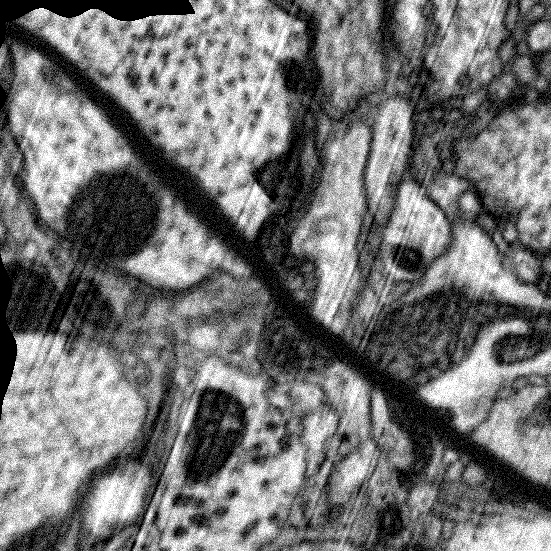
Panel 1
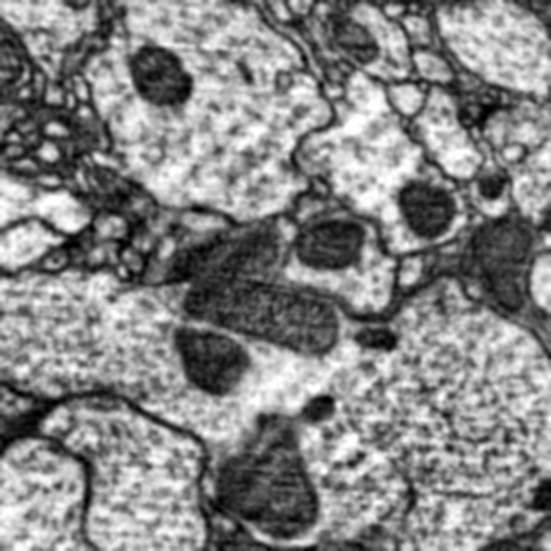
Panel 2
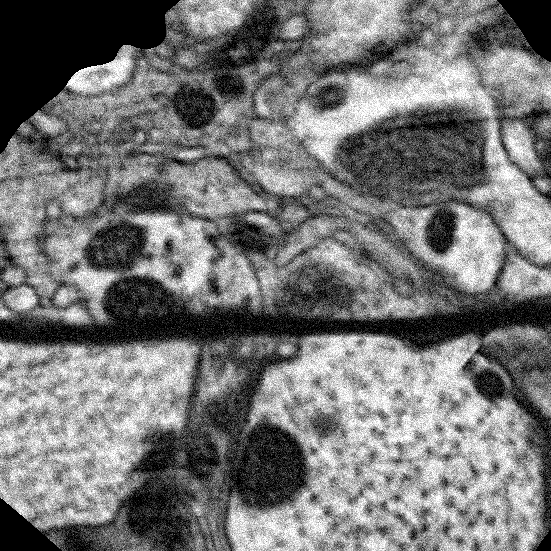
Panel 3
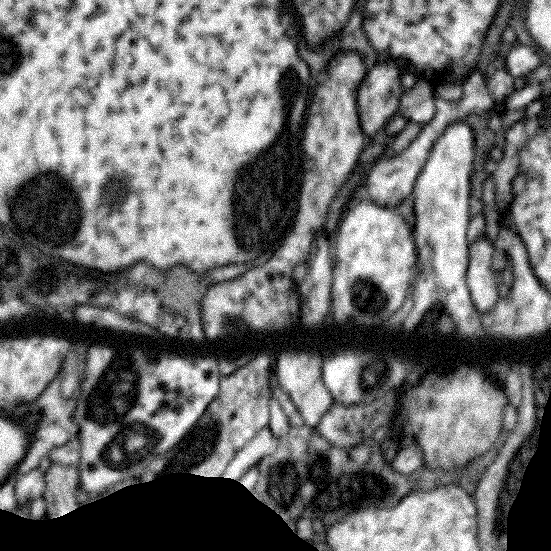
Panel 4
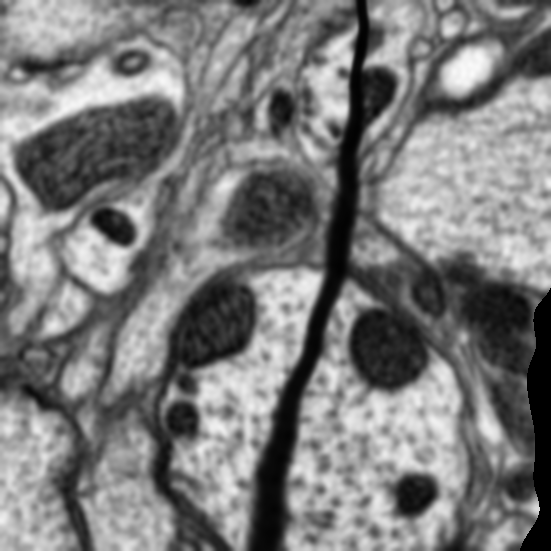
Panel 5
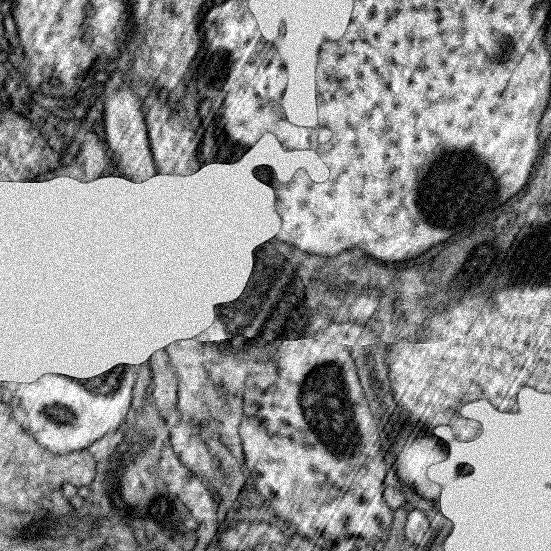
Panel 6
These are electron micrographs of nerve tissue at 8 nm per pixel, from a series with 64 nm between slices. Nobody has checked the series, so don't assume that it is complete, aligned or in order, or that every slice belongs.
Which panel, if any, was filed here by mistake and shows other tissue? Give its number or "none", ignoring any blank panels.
2

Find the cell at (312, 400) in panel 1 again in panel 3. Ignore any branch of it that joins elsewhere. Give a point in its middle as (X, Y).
(309, 232)

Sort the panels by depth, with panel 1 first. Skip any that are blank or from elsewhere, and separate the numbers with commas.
1, 6, 5, 3, 4

